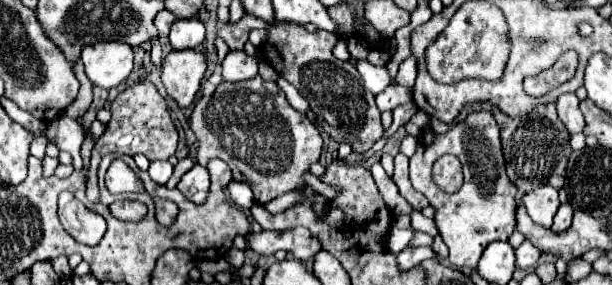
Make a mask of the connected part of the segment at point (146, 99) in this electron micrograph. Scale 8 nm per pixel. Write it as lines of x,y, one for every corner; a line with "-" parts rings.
141,79
135,85
129,85
125,91
117,95
117,99
111,103
111,119
105,125
103,137
95,143
91,151
91,169
89,179
97,179
97,167
103,155
115,151
115,153
143,153
149,161
155,159
169,159
169,155
177,149
177,129
171,121
169,109
165,99
159,95
155,85
149,79

